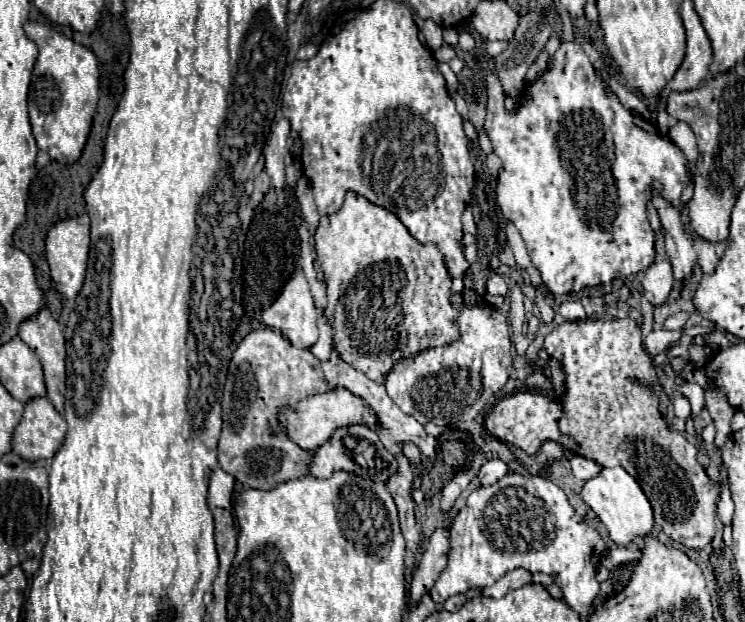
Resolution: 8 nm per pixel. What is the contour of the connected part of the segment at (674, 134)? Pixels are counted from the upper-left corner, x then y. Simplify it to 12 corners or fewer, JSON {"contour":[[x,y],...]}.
{"contour":[[676,124],[670,138],[684,152],[688,172],[698,158],[696,138],[686,124]]}

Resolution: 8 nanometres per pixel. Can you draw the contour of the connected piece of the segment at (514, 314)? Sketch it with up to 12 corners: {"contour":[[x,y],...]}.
{"contour":[[520,286],[510,290],[510,324],[522,330],[526,320]]}

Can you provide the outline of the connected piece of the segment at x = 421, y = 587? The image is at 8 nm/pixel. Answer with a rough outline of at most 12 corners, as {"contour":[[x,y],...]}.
{"contour":[[440,526],[410,584],[412,606],[448,564],[450,530]]}

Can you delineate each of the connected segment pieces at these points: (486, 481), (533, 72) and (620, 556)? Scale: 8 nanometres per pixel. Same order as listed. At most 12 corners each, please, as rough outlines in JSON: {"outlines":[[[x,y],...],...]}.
{"outlines":[[[488,460],[480,468],[482,486],[496,484],[510,472],[504,460]],[[548,52],[530,66],[526,82],[532,84],[548,68]],[[609,549],[600,563],[615,566],[638,560],[641,550]]]}

